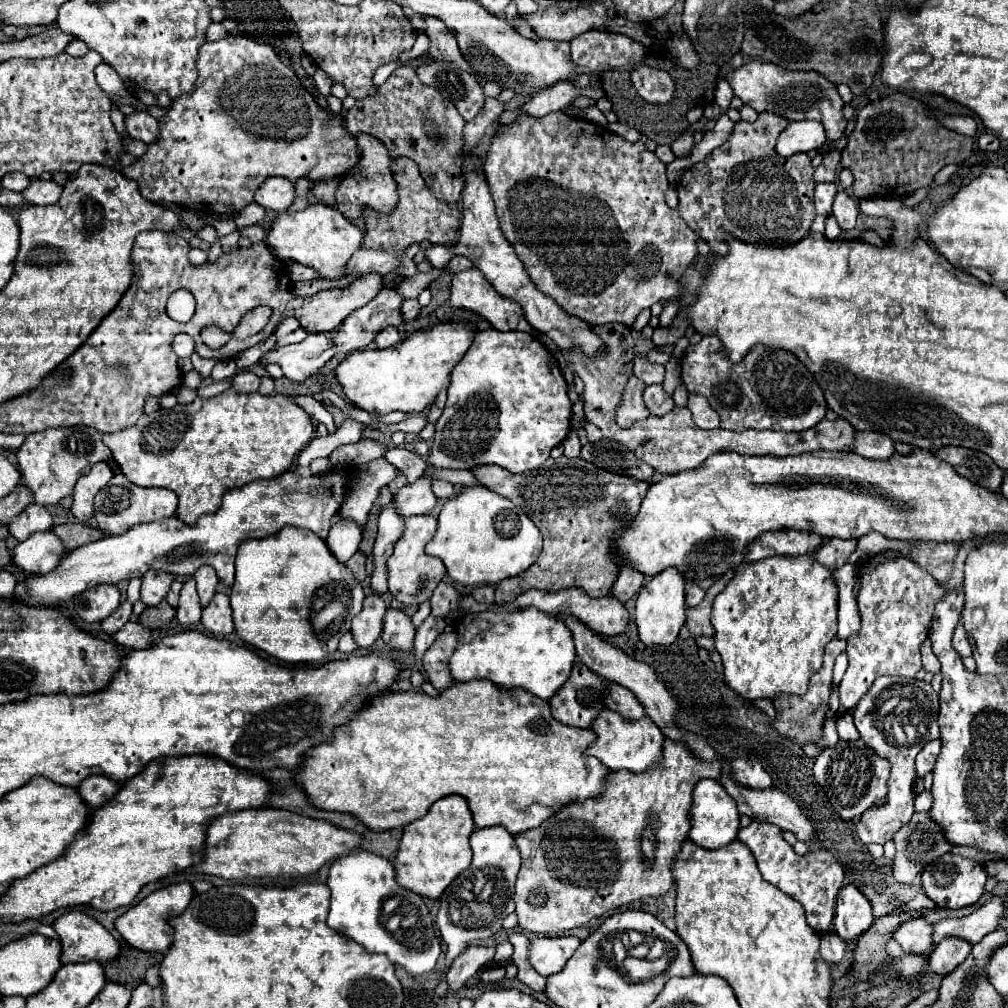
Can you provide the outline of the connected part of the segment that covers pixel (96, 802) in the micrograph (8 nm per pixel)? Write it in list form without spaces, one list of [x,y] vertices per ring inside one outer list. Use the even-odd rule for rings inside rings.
[[[103,775],[89,777],[79,785],[79,793],[83,795],[83,801],[89,803],[89,807],[93,809],[99,809],[103,803],[107,803],[107,799],[115,795],[115,791],[119,791],[119,785]]]

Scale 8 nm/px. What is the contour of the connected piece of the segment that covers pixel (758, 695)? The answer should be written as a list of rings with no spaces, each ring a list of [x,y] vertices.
[[[813,553],[801,555],[801,557],[769,557],[763,559],[759,563],[741,563],[733,575],[733,579],[727,583],[727,587],[717,595],[715,603],[713,603],[713,613],[711,613],[711,623],[715,627],[715,647],[723,659],[723,667],[725,667],[725,683],[737,691],[743,699],[773,699],[779,693],[789,693],[789,695],[803,695],[807,691],[807,681],[809,677],[819,671],[821,661],[823,661],[823,651],[825,645],[837,635],[837,587],[833,581],[833,571],[829,567],[823,567],[821,563],[815,561]]]

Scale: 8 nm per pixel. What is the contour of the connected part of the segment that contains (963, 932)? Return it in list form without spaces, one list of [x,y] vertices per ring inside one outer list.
[[[993,897],[991,901],[987,901],[983,907],[979,907],[977,911],[973,911],[967,917],[961,919],[943,919],[939,923],[933,923],[933,949],[949,937],[957,937],[957,939],[967,939],[967,943],[975,945],[979,943],[987,933],[995,931],[1001,917],[1003,917],[1003,907],[1005,901],[999,897]]]

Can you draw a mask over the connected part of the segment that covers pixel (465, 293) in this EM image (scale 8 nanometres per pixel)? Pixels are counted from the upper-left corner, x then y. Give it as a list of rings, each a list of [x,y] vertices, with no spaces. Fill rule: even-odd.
[[[475,267],[453,275],[449,303],[451,303],[453,307],[463,307],[463,309],[471,309],[471,311],[479,313],[481,317],[485,317],[485,319],[487,319],[495,329],[499,329],[499,331],[529,331],[529,333],[533,331],[533,327],[525,321],[519,303],[515,303],[513,299],[507,299],[507,297],[501,297],[501,295],[491,287],[491,283],[483,277],[483,273],[477,271]]]

